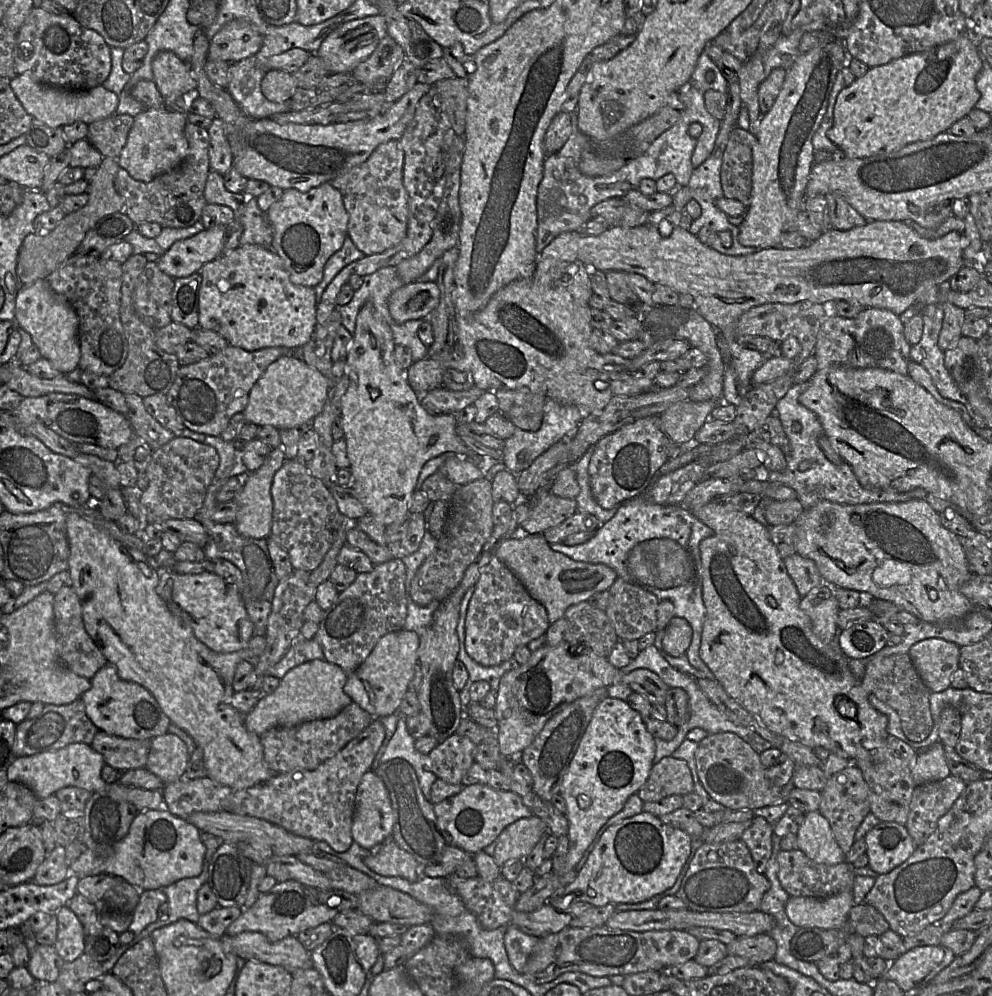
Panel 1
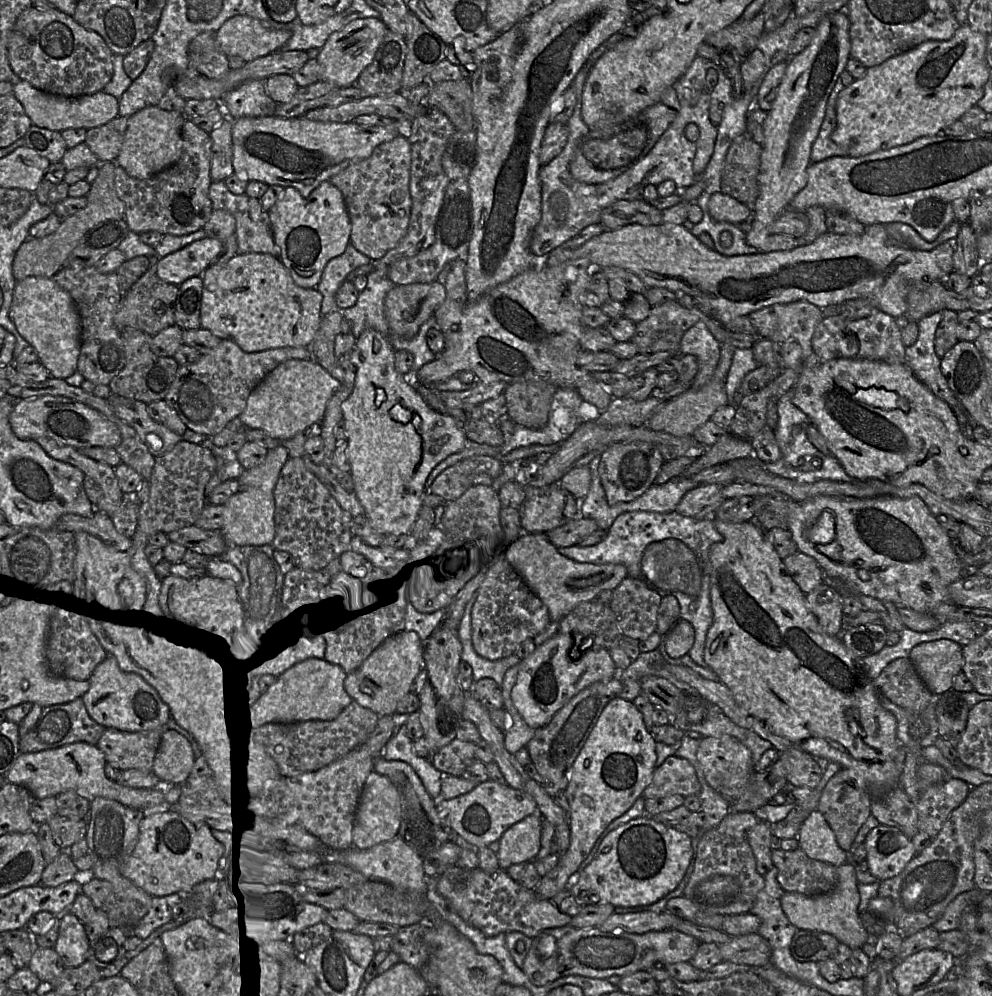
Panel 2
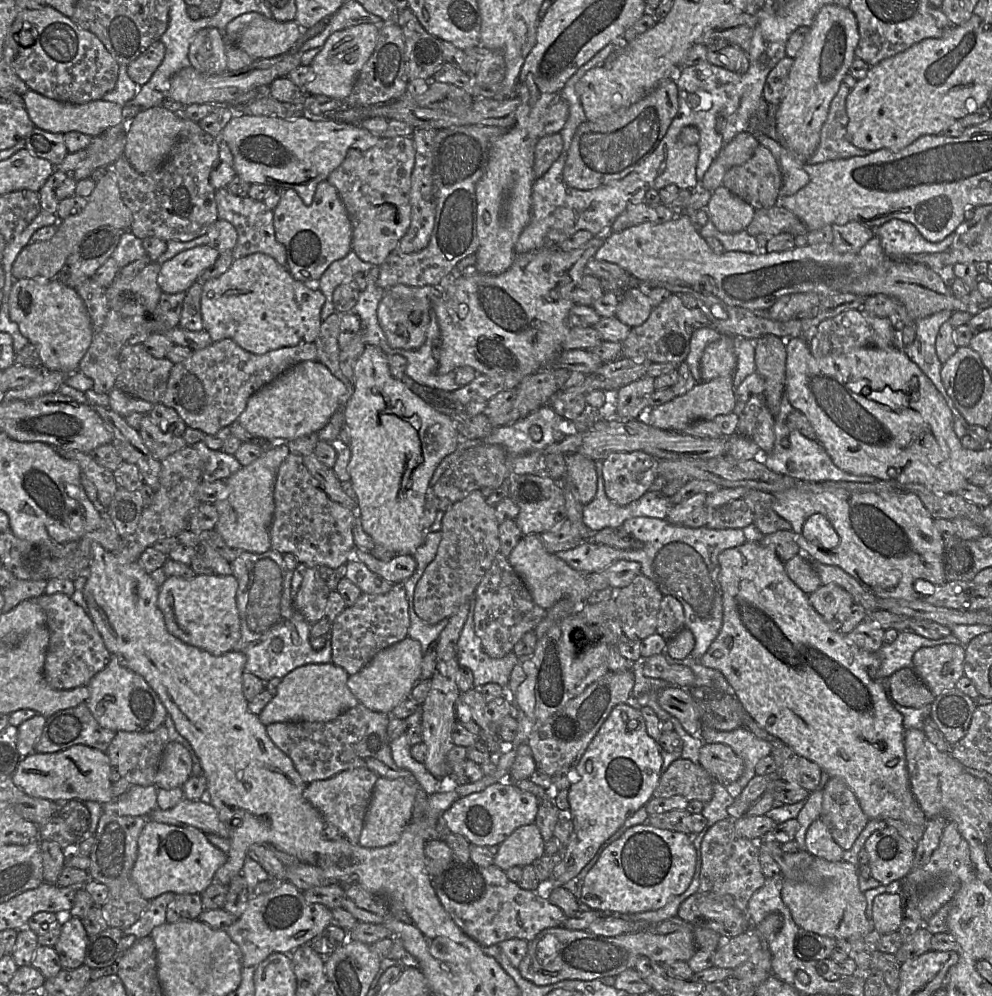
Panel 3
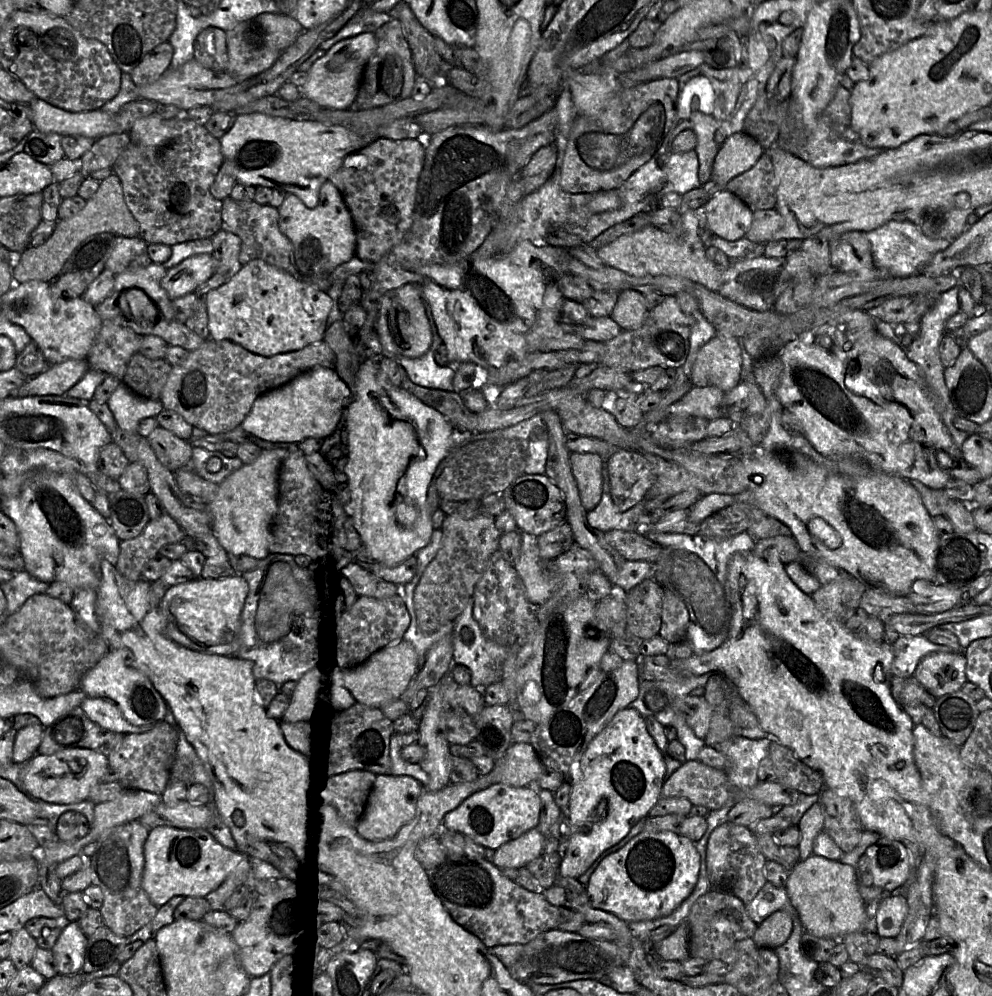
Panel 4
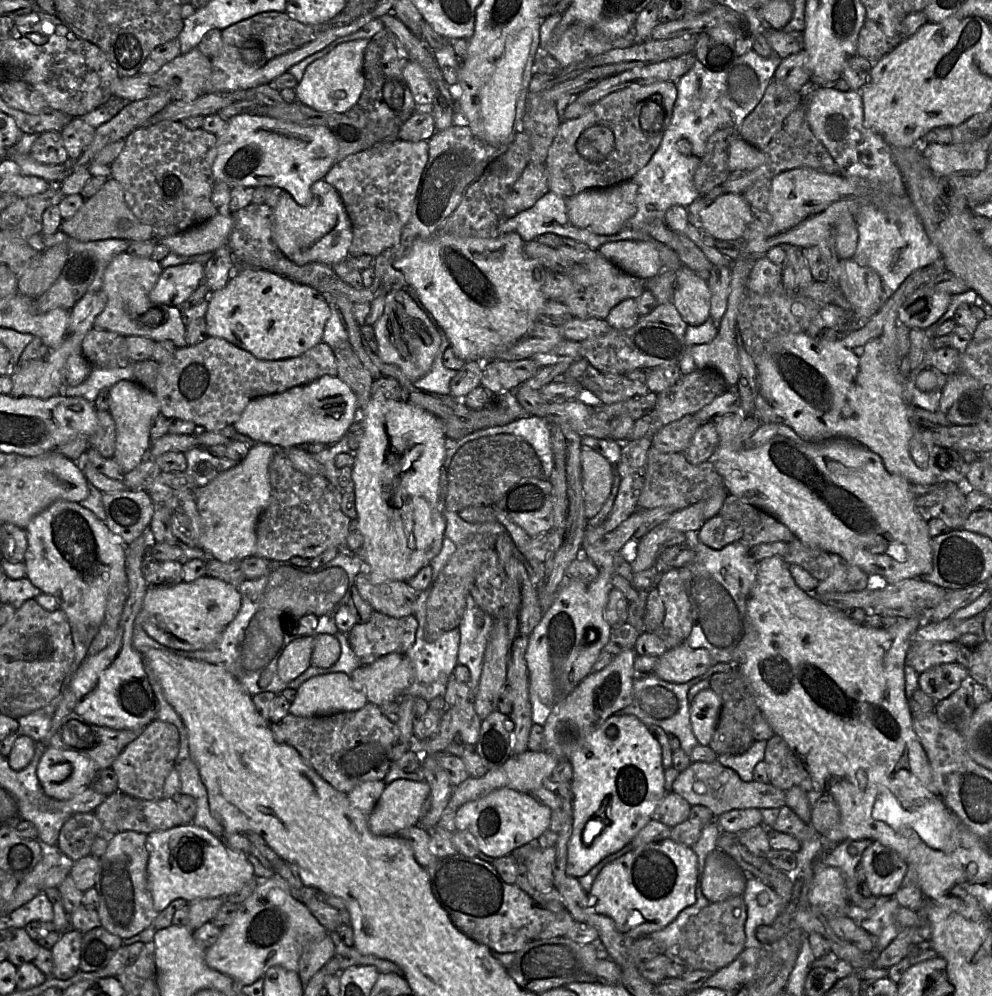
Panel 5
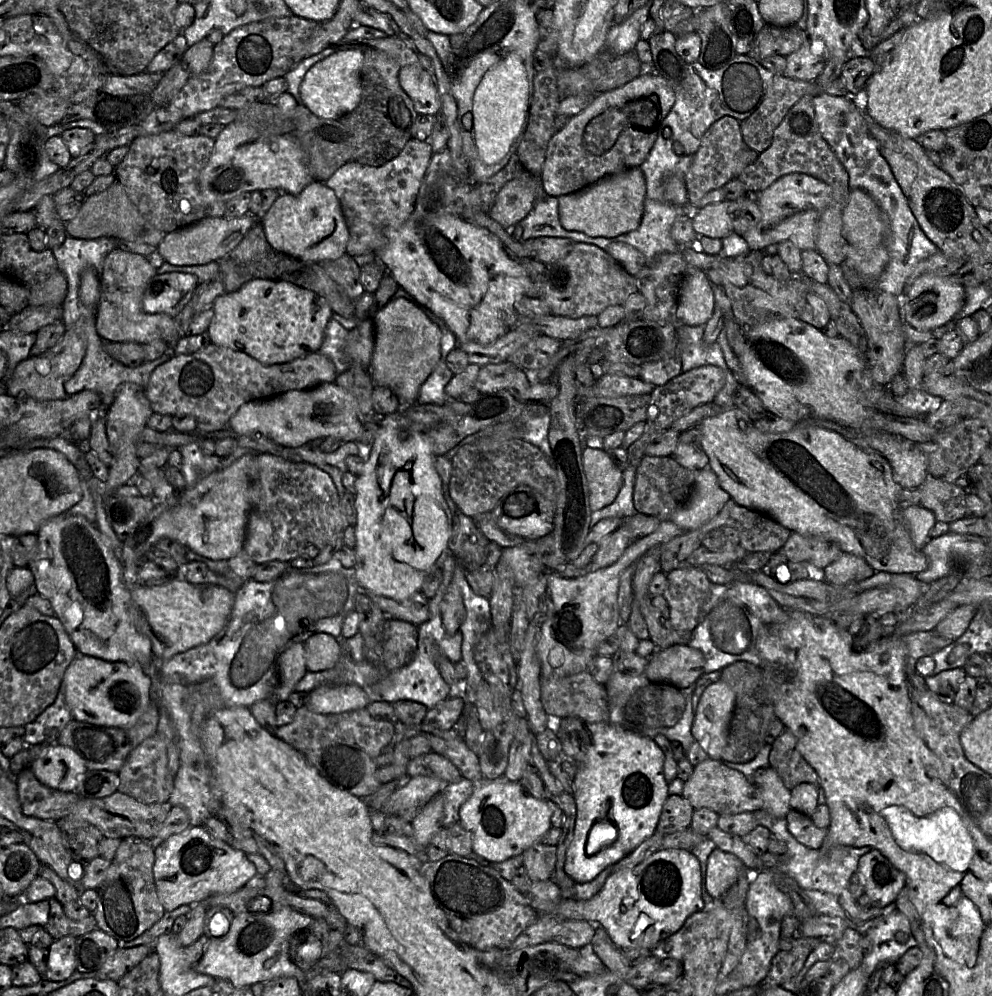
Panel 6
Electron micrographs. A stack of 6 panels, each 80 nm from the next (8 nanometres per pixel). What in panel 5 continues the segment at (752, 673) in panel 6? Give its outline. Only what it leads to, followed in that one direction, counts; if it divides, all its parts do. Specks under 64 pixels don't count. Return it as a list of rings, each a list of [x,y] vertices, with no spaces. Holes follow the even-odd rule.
[[[734,666],[728,672],[715,673],[710,677],[709,688],[721,699],[722,706],[719,720],[709,743],[709,747],[717,754],[740,755],[745,753],[755,742],[753,723],[755,716],[761,714],[751,686],[741,670]]]

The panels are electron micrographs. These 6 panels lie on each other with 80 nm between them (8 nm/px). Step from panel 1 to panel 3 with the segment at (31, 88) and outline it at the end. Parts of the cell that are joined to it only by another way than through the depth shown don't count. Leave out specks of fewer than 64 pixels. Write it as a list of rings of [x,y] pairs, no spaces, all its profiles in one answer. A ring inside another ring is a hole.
[[[30,89],[22,95],[22,99],[23,107],[27,111],[33,125],[36,128],[51,133],[65,134],[67,132],[77,131],[91,137],[96,137],[109,128],[124,122],[123,107],[104,99],[83,104],[73,104],[48,98]]]

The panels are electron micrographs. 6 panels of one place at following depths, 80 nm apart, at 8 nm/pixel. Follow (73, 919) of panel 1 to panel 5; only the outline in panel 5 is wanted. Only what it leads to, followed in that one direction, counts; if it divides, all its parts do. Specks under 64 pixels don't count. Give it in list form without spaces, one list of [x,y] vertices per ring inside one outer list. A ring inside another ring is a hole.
[[[73,928],[61,933],[59,940],[51,949],[53,957],[52,977],[67,980],[80,971],[82,937],[83,934]]]

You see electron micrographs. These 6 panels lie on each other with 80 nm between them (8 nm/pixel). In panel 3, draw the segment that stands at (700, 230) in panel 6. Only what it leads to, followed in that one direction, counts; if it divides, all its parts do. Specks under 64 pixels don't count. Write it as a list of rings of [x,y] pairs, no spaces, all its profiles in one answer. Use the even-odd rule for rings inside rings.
[[[724,186],[716,188],[706,206],[708,218],[723,233],[746,230],[756,210]]]

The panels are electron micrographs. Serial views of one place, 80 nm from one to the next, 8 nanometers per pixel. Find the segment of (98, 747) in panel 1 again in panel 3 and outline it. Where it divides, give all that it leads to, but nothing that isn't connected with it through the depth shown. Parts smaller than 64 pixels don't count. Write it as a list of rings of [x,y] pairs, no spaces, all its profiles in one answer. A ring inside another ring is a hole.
[[[164,724],[150,732],[119,731],[105,754],[111,766],[132,786],[151,786],[169,741]]]

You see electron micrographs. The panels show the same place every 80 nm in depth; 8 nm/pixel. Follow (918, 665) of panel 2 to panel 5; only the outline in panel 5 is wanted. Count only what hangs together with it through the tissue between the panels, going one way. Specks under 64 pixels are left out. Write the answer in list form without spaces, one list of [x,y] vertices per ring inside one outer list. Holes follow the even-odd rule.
[[[956,661],[920,673],[918,683],[925,694],[938,702],[953,694],[966,680],[969,680],[967,669]]]

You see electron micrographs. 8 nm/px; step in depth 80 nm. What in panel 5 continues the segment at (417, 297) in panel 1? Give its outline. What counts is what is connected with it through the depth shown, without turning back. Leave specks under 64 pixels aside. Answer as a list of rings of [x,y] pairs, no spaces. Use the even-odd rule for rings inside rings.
[[[409,289],[386,295],[383,314],[373,328],[375,351],[384,363],[398,366],[413,383],[431,370],[441,344],[440,330]]]

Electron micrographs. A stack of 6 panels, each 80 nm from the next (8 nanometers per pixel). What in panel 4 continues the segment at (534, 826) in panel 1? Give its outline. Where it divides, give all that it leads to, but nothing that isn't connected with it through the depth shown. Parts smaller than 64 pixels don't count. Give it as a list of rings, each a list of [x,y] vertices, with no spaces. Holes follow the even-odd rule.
[[[538,828],[530,829],[520,837],[500,846],[492,858],[492,863],[499,869],[526,866],[543,853],[545,836]]]

